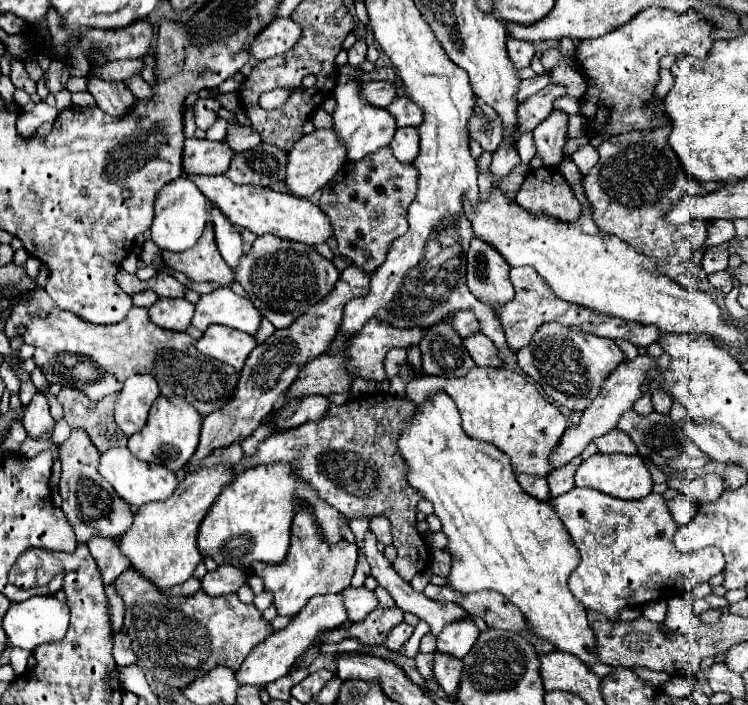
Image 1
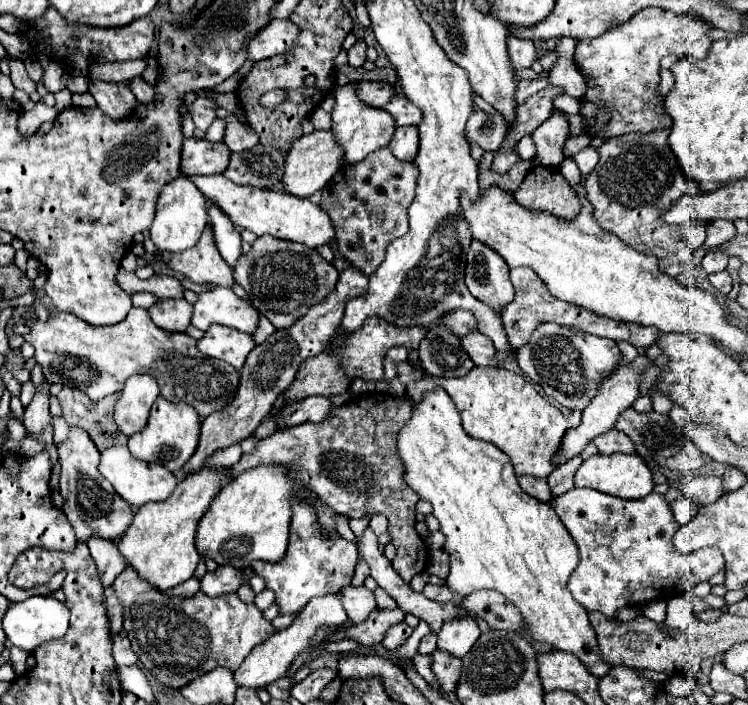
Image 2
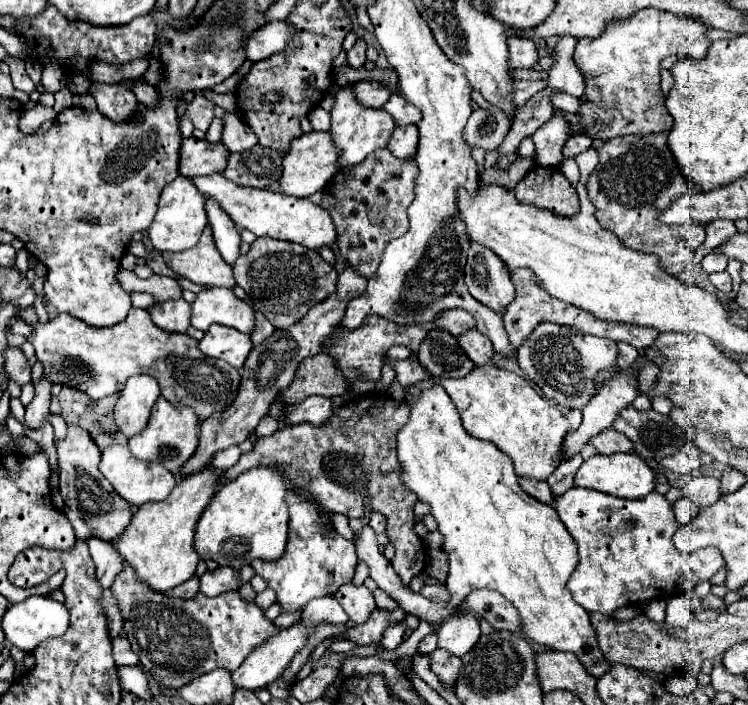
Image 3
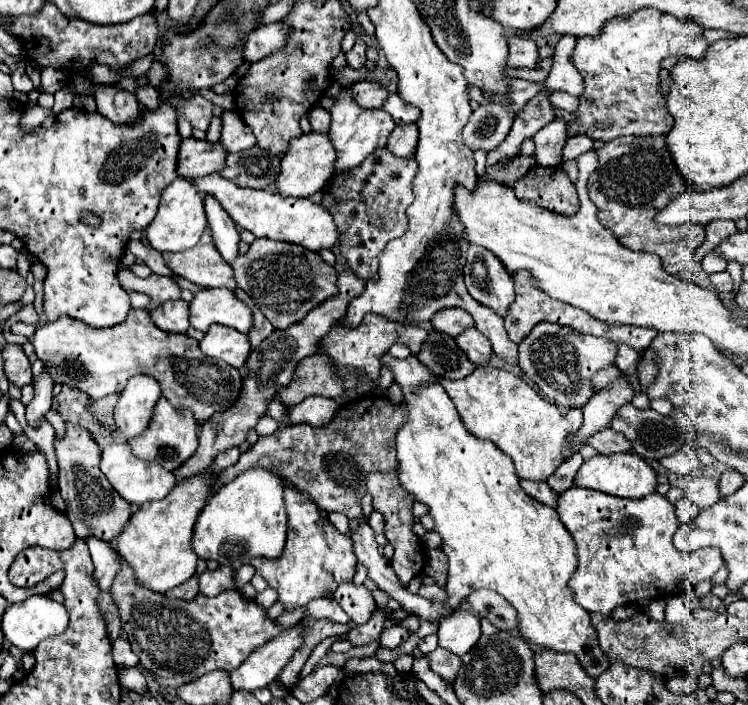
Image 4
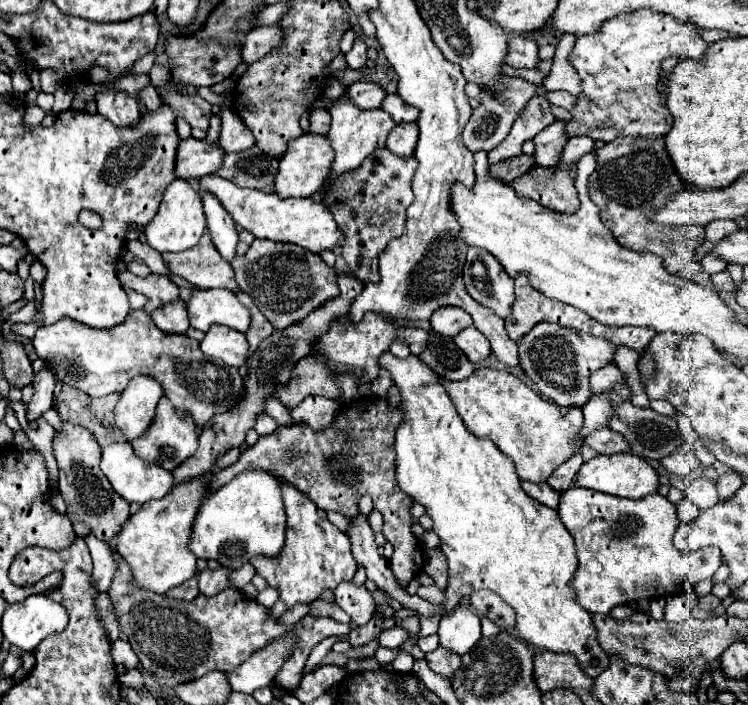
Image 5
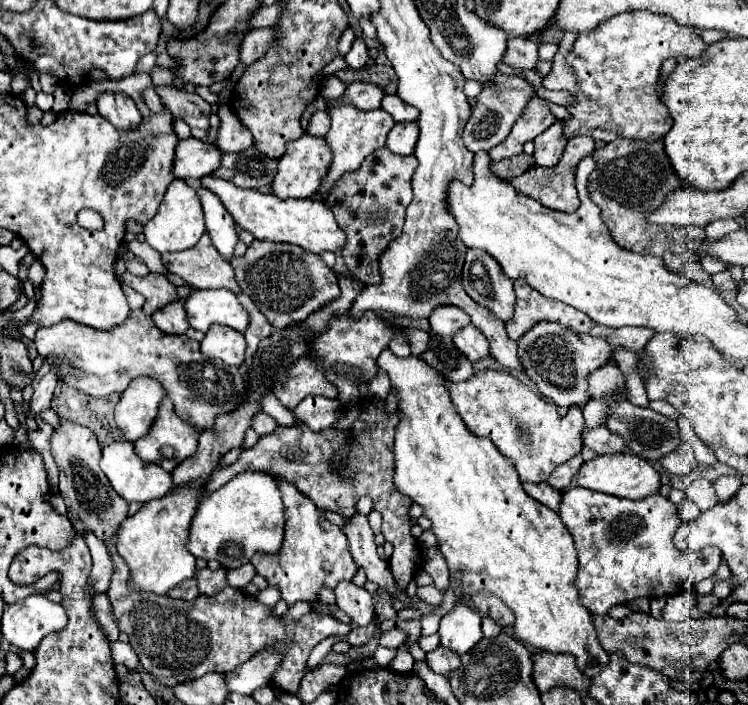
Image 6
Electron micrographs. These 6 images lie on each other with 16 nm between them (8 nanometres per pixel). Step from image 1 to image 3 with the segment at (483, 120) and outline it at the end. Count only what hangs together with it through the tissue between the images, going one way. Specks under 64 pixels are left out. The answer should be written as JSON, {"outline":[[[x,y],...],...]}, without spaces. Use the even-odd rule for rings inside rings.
{"outline":[[[490,106],[490,110],[474,110],[466,128],[464,138],[470,146],[480,146],[484,150],[496,150],[506,134],[508,134],[508,118],[502,114],[502,110]]]}

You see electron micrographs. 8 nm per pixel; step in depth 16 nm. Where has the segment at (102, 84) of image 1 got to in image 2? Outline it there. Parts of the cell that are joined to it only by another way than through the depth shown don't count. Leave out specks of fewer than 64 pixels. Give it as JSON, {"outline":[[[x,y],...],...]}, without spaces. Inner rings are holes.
{"outline":[[[90,78],[88,92],[94,96],[98,108],[116,120],[126,118],[138,102],[124,82],[102,82]]]}

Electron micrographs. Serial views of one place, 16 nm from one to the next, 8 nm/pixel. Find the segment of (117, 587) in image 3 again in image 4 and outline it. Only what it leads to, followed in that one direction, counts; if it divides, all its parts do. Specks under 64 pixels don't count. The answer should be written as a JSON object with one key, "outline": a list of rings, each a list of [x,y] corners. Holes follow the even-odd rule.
{"outline":[[[122,562],[122,570],[116,574],[110,590],[122,616],[122,632],[128,636],[128,640],[134,642],[134,654],[140,658],[144,670],[148,670],[158,682],[162,682],[162,686],[168,688],[178,688],[218,668],[232,672],[250,656],[250,652],[254,652],[258,646],[266,644],[272,636],[278,636],[284,630],[282,626],[276,626],[274,620],[266,618],[264,608],[260,608],[256,602],[242,600],[238,590],[222,592],[216,598],[208,598],[204,594],[198,594],[192,600],[168,598],[164,594],[148,590],[146,586],[142,588],[136,582],[134,570],[126,562]]]}

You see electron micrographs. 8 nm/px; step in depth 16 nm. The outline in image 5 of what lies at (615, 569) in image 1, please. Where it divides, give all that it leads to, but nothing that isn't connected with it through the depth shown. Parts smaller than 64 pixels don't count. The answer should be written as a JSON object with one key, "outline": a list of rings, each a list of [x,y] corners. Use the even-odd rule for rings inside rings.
{"outline":[[[572,486],[560,496],[558,514],[568,532],[572,534],[578,550],[578,570],[572,578],[572,588],[576,592],[576,600],[588,612],[610,614],[612,608],[622,604],[632,604],[636,600],[652,600],[664,598],[672,594],[682,594],[692,590],[700,580],[712,578],[714,572],[722,566],[720,550],[698,550],[698,552],[680,552],[672,544],[672,536],[680,526],[676,516],[676,506],[668,502],[662,494],[652,494],[640,500],[620,500],[618,496],[608,496],[602,492],[592,492],[588,488]]]}

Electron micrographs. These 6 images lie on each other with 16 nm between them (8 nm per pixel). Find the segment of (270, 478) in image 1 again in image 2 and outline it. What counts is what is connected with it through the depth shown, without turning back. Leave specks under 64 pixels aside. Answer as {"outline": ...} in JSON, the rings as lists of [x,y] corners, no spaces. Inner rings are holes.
{"outline":[[[268,464],[268,466],[256,466],[246,470],[244,474],[236,476],[228,486],[222,488],[220,496],[212,502],[208,512],[204,514],[204,520],[200,520],[200,528],[196,534],[196,548],[202,558],[212,558],[216,564],[232,564],[234,568],[246,568],[254,560],[264,562],[280,562],[288,548],[288,536],[290,536],[290,498],[302,498],[308,504],[314,506],[316,516],[320,520],[320,526],[324,528],[324,534],[328,540],[338,540],[338,512],[320,500],[316,500],[316,494],[310,492],[310,488],[304,488],[304,484],[298,484],[288,476],[286,464]]]}

